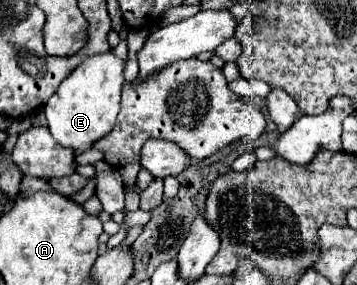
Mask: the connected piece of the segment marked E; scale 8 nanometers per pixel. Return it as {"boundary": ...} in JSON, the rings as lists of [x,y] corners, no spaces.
{"boundary":[[[111,49],[107,53],[87,55],[83,63],[79,63],[79,67],[73,69],[71,75],[65,77],[65,81],[61,81],[61,85],[45,105],[49,131],[57,143],[75,149],[75,153],[81,153],[113,129],[119,113],[121,85],[125,81],[123,71],[125,61],[119,59]]]}

